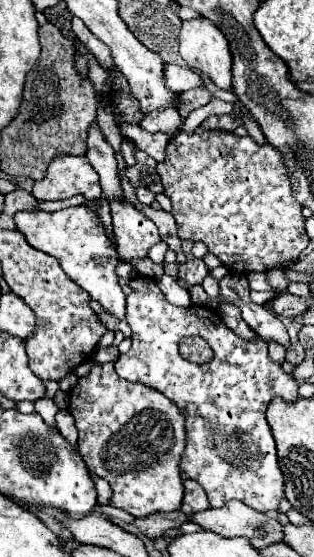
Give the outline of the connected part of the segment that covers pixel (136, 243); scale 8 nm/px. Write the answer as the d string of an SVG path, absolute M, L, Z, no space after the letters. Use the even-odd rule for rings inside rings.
M111 201L111 215L121 261L131 263L137 259L147 259L149 249L161 241L155 223L129 201Z

